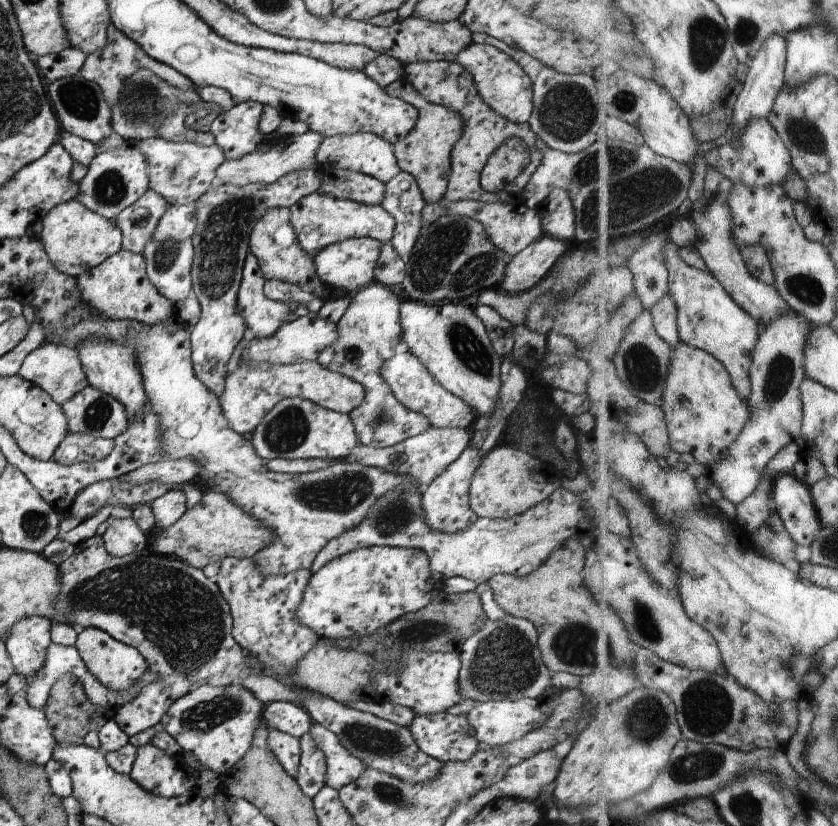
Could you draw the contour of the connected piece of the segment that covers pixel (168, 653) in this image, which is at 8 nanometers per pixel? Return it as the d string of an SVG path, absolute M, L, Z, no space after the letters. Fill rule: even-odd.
M95 535L76 545L74 554L62 562L59 581L56 612L60 623L78 630L98 628L131 645L158 676L134 700L109 716L129 738L157 726L176 700L200 686L242 684L265 706L270 702L301 705L306 700L302 687L282 684L260 668L246 664L244 650L231 634L230 608L217 582L206 578L202 569L150 550L124 557L111 556L105 550L103 538Z

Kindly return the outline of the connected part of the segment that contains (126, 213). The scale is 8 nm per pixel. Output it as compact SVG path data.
M152 188L128 206L115 219L115 226L121 231L121 249L144 256L148 240L152 240L158 222L171 205Z

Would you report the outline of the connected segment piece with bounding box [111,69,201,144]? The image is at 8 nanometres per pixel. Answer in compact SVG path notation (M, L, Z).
M141 69L123 81L118 102L111 109L111 128L131 144L156 138L158 137L156 130L162 124L162 120L168 118L174 110L178 110L178 106L182 104L194 106L200 102L201 98L197 91L174 88L166 80L156 76L152 70Z

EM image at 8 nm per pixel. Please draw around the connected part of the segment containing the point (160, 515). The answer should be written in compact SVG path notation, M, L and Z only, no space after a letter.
M168 490L150 506L155 518L155 529L158 531L164 528L168 530L168 526L176 524L187 512L186 496L180 490Z

